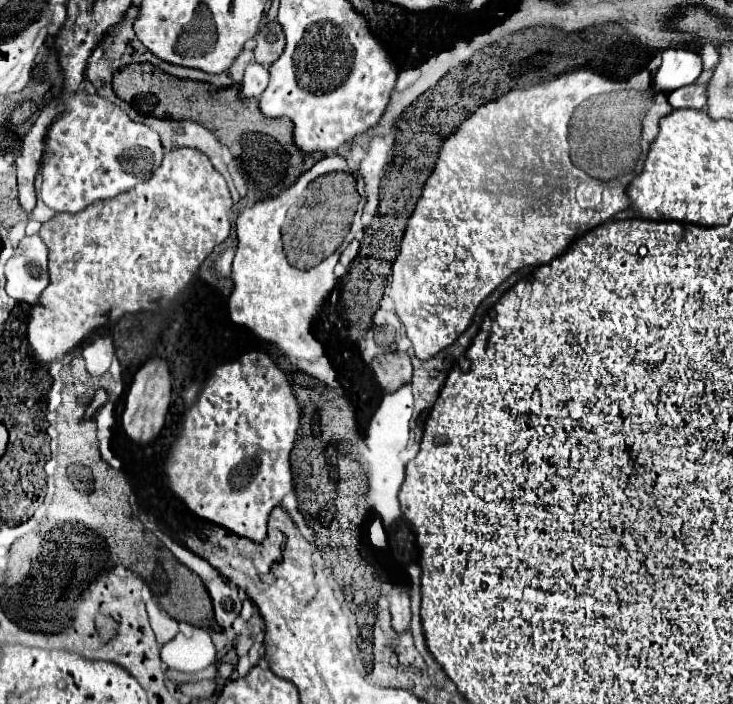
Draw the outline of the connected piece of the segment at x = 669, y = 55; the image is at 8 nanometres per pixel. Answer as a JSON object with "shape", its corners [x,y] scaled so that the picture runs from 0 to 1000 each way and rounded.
{"shape":[[[907,70],[905,92],[899,95],[891,118],[894,126],[915,132],[926,124],[948,118],[954,107],[956,107],[956,81],[951,75],[935,70]]]}

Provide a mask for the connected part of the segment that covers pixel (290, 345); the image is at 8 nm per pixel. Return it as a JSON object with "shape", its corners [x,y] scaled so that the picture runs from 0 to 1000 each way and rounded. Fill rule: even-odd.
{"shape":[[[402,260],[397,268],[389,268],[386,277],[356,283],[334,294],[323,305],[326,348],[318,368],[321,411],[312,422],[312,450],[323,462],[342,464],[362,484],[381,490],[389,504],[430,513],[441,507],[443,496],[441,487],[427,479],[427,456],[435,445],[435,436],[449,425],[460,402],[454,382],[462,371],[462,359],[454,359],[452,365],[441,368],[435,376],[419,385],[394,376],[386,359],[381,320],[386,320],[392,294],[397,291],[397,286],[405,283],[402,277],[411,277],[411,271],[416,271],[416,260]],[[370,314],[372,322],[359,322],[370,320]]]}

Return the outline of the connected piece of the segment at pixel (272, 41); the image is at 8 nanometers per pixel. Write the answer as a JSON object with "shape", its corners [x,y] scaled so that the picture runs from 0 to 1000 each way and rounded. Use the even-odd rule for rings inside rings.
{"shape":[[[378,30],[359,33],[348,50],[348,58],[351,58],[348,84],[351,89],[359,89],[359,92],[370,92],[389,70],[389,50]]]}

